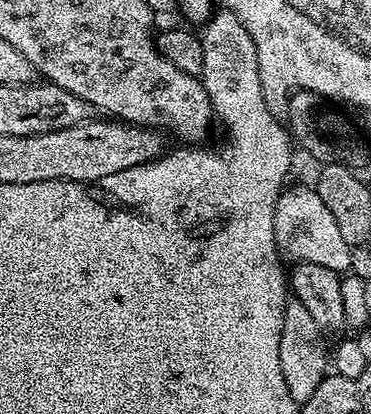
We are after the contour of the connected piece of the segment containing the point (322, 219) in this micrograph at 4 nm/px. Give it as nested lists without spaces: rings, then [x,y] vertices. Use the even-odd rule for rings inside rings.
[[[292,185],[283,188],[273,215],[273,235],[279,256],[288,263],[316,263],[339,273],[347,272],[351,265],[352,247],[341,234],[331,211],[313,186]]]

